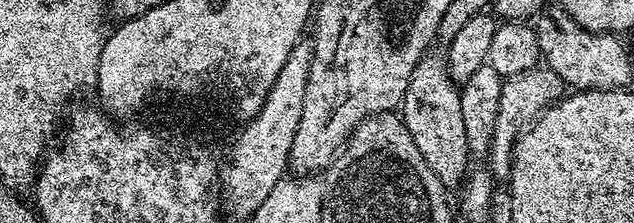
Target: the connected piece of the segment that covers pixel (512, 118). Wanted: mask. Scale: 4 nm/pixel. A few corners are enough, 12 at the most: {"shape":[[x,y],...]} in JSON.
{"shape":[[548,66],[501,82],[487,153],[489,175],[508,181],[513,148],[534,118],[566,95]]}

